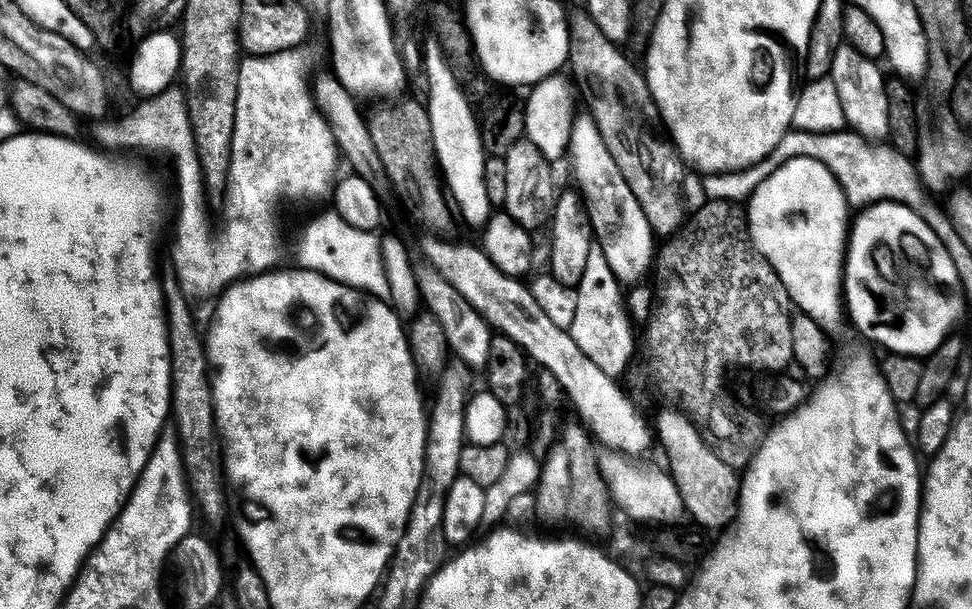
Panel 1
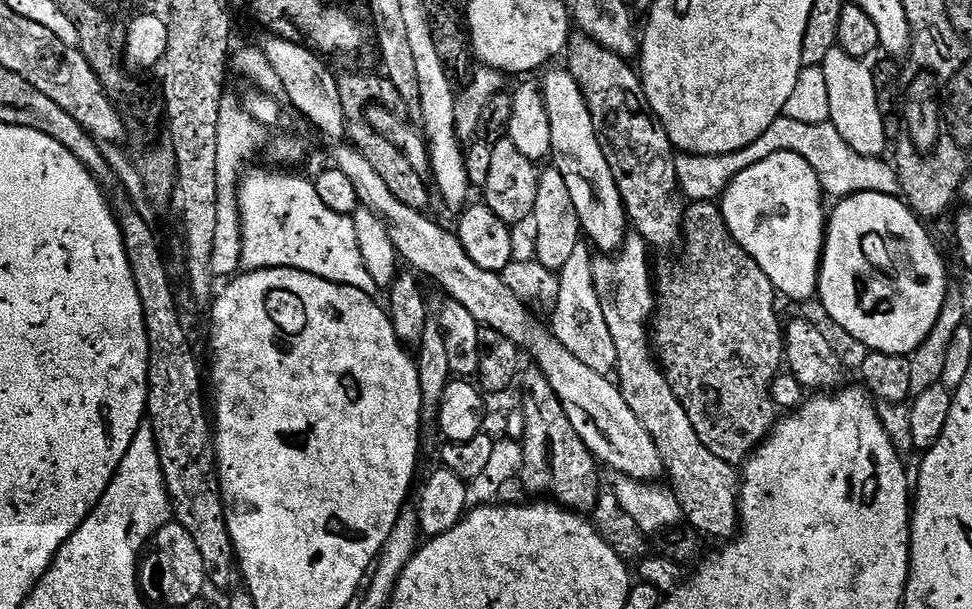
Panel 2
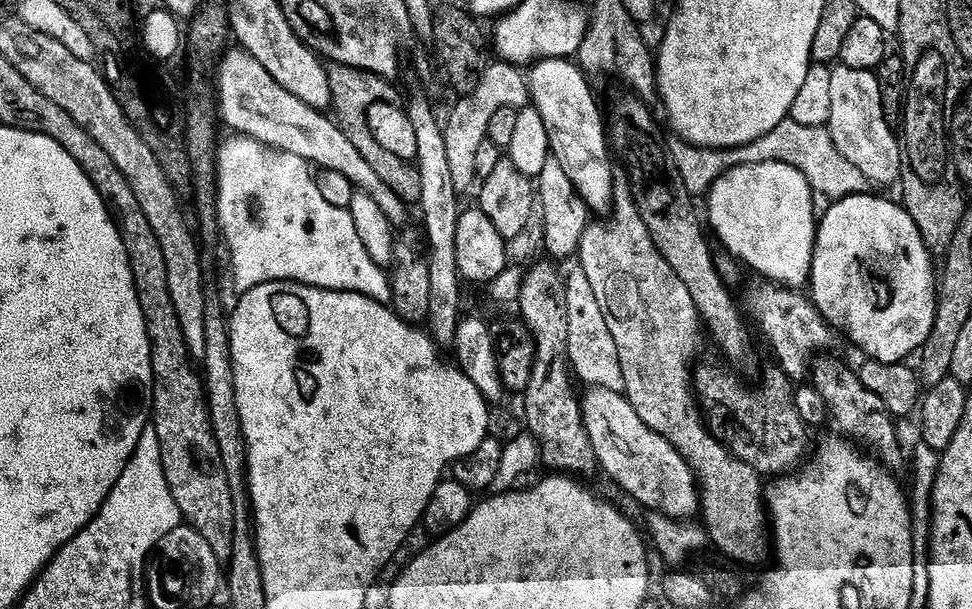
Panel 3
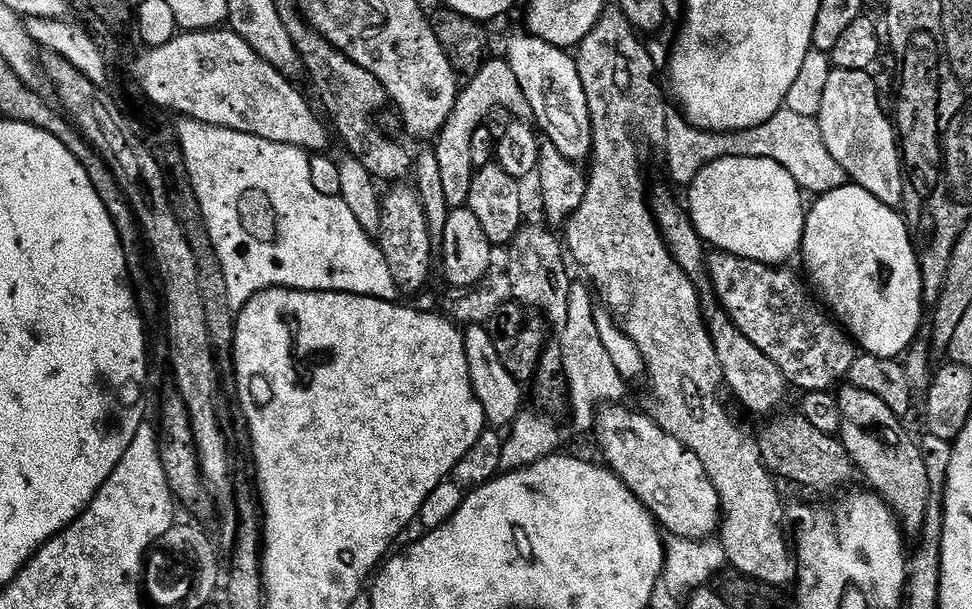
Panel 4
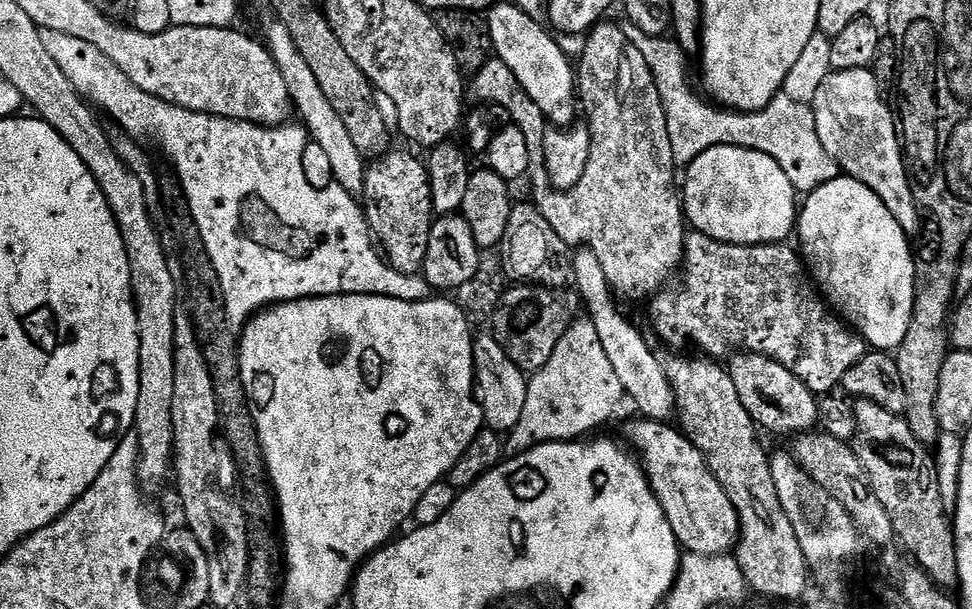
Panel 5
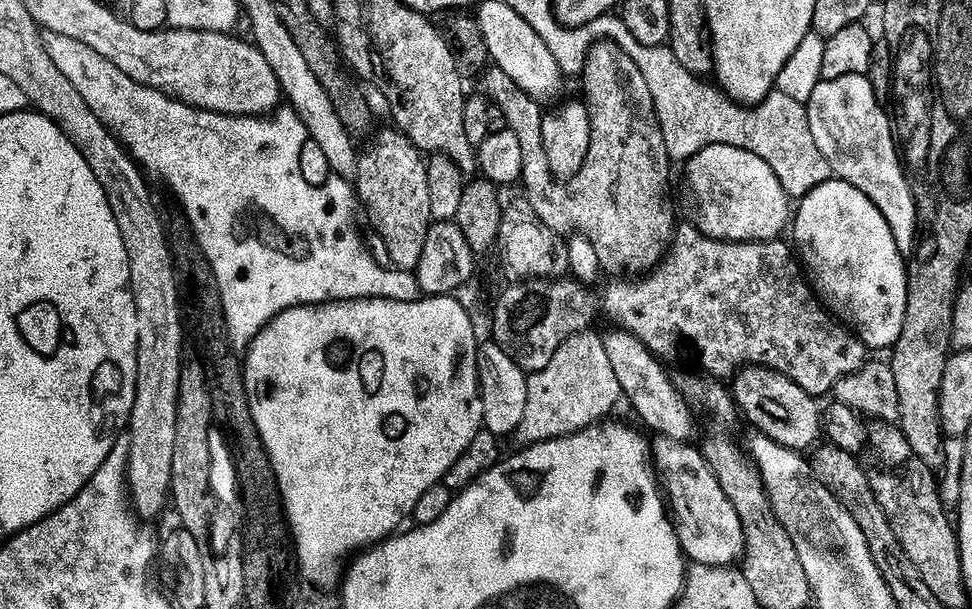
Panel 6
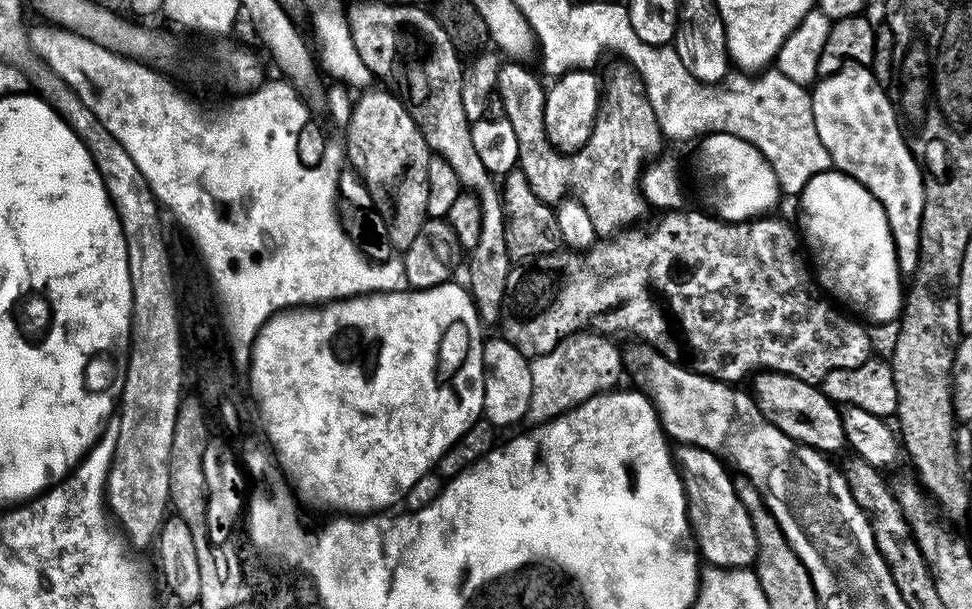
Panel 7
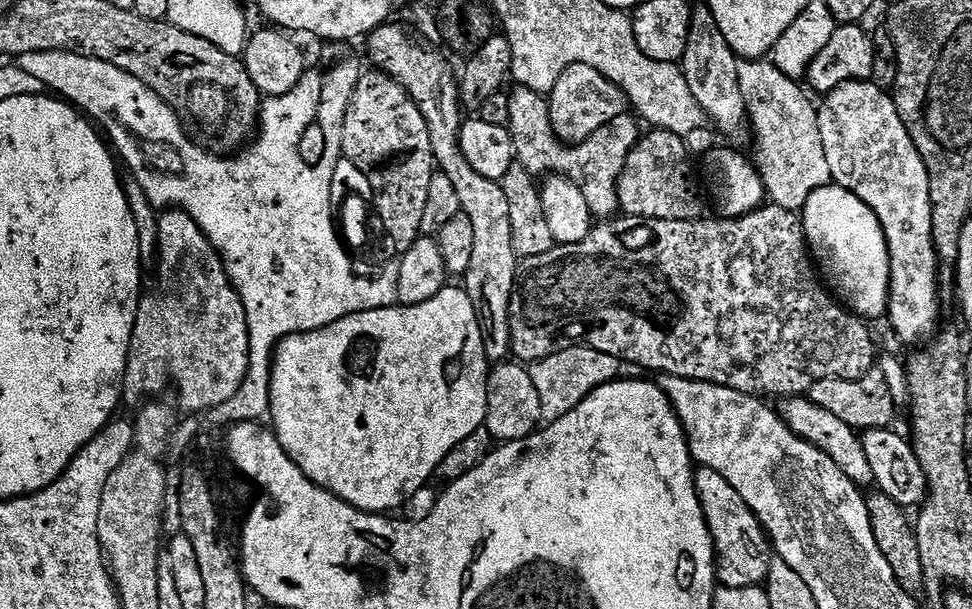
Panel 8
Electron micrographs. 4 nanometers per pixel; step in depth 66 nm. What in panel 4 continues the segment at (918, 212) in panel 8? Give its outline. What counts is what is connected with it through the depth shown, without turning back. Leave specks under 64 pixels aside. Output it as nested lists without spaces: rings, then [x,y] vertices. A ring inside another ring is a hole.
[[[832,68],[821,96],[818,125],[826,150],[842,166],[845,177],[884,204],[899,209],[904,202],[902,148],[893,121],[884,113],[876,84],[867,71]]]

